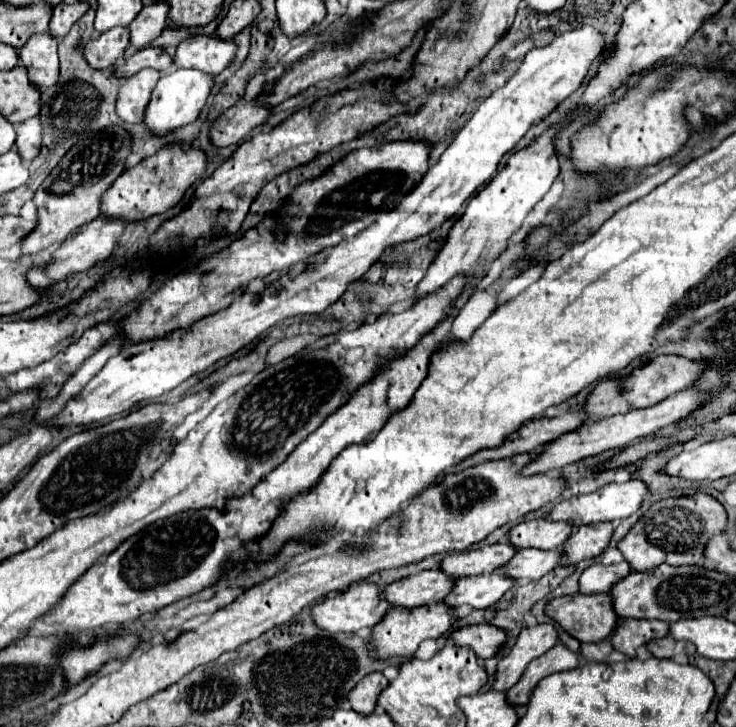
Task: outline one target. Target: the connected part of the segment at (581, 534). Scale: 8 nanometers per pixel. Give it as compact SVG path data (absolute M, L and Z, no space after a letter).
M585 525L569 535L563 543L563 565L577 565L583 559L595 559L609 545L613 525Z

